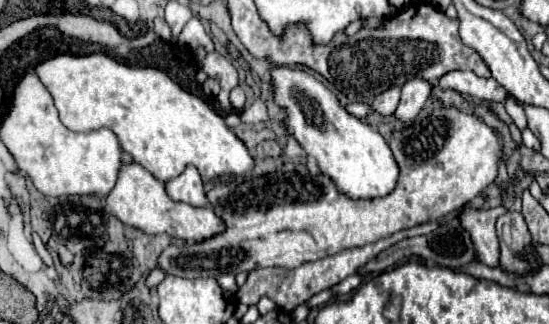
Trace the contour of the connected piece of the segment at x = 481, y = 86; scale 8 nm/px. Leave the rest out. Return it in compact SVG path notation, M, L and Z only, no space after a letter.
M452 70L450 74L444 74L442 78L438 78L436 86L440 90L456 90L476 100L504 102L506 98L506 88L498 84L494 78L480 78L474 72L466 70Z

